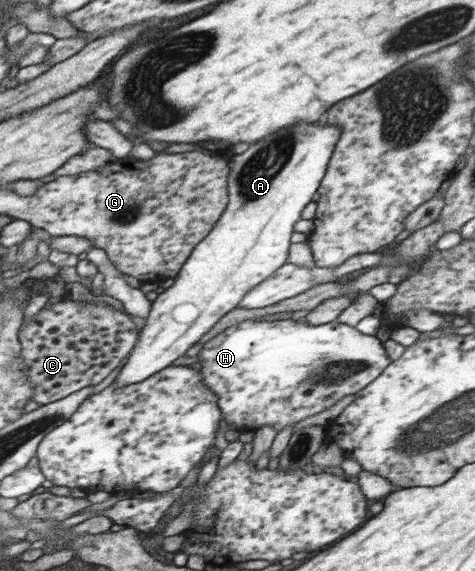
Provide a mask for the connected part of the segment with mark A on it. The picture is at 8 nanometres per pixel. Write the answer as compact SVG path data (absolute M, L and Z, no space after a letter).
M297 122L263 137L250 145L247 151L230 158L227 207L207 237L196 245L173 285L152 302L145 325L141 329L141 339L129 355L129 362L121 367L112 382L115 388L141 383L171 366L175 359L185 355L189 347L195 345L205 333L209 333L221 317L237 307L247 292L288 262L294 225L301 219L305 206L313 201L313 195L318 193L339 137L341 126L337 124Z

